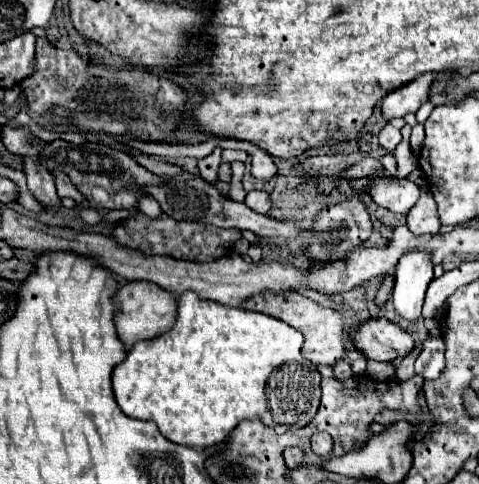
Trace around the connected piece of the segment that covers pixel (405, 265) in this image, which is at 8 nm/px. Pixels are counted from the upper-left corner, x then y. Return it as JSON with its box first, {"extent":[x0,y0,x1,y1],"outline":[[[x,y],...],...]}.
{"extent":[393,251,433,321],"outline":[[[423,251],[405,253],[397,263],[393,303],[395,311],[407,321],[421,317],[421,307],[425,299],[425,289],[433,281],[431,257]]]}

